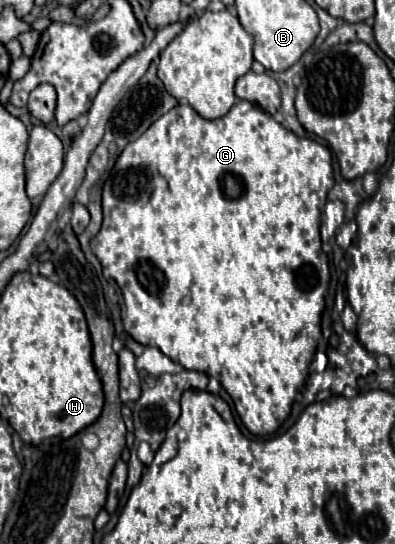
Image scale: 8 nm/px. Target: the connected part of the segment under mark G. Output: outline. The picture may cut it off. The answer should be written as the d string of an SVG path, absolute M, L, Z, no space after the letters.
M249 101L235 103L225 117L213 121L199 117L191 105L181 103L167 113L167 119L165 115L159 117L137 141L129 143L121 151L111 179L113 181L105 181L103 185L103 225L91 239L91 249L103 267L103 277L121 297L119 305L125 331L141 345L161 349L169 359L181 363L185 369L203 371L209 377L215 377L231 395L243 425L251 434L257 437L274 434L289 417L295 395L305 385L317 341L321 339L321 313L325 307L323 297L329 285L329 261L321 251L319 223L325 195L335 183L329 149L309 137L297 137L293 131L277 123L267 111L251 105Z

